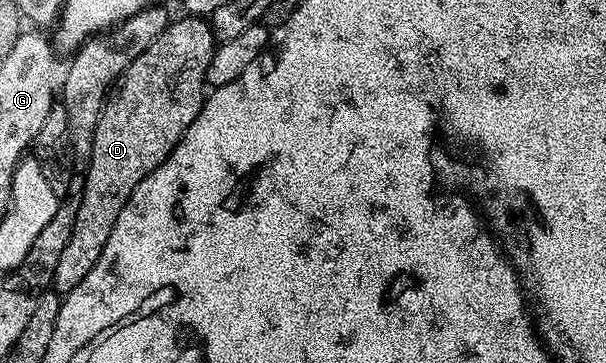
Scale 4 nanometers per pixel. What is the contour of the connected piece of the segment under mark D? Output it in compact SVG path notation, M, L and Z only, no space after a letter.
M181 16L178 22L177 19L170 21L169 27L118 76L105 99L105 106L95 128L90 164L85 171L85 187L81 193L79 212L75 216L75 228L71 228L71 240L67 240L67 248L63 248L59 264L55 264L52 289L56 293L62 296L71 293L93 272L95 260L103 256L111 228L115 228L115 220L119 220L119 212L123 212L127 200L131 200L131 192L135 192L138 184L151 176L159 164L172 159L173 149L181 143L187 128L203 113L207 97L205 73L207 64L211 64L214 49L212 25L201 16Z

